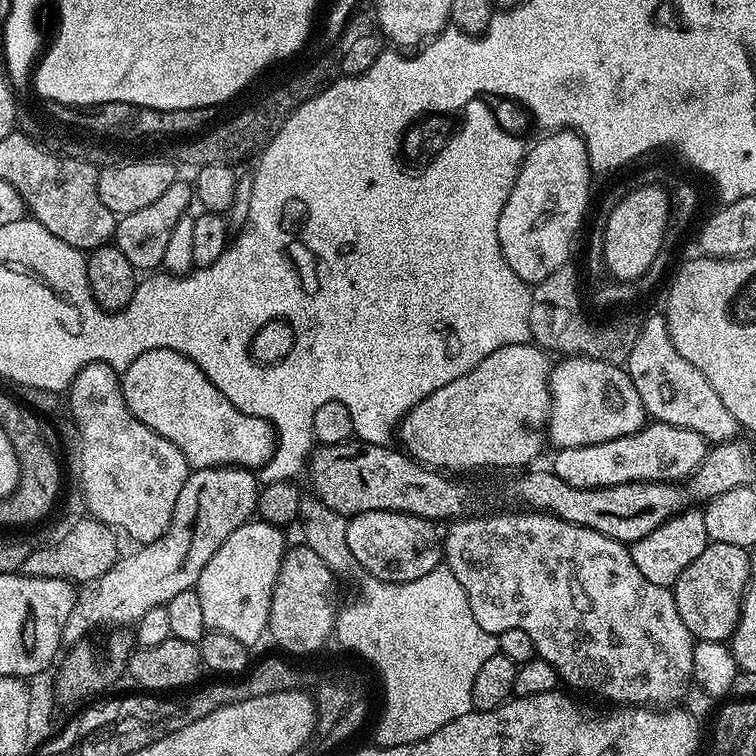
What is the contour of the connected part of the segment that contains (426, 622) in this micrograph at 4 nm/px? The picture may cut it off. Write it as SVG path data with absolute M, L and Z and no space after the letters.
M315 498L301 499L300 514L304 524L303 543L307 548L329 564L333 573L356 580L356 600L337 611L334 640L369 660L380 671L380 680L384 683L384 713L376 724L375 743L382 748L413 744L422 738L430 738L430 734L442 730L446 722L454 722L454 718L462 718L462 714L473 711L470 690L474 690L474 677L478 669L500 650L500 642L497 633L478 626L470 610L470 598L466 598L466 590L462 590L452 571L441 566L430 570L430 574L422 574L422 578L414 578L414 582L387 584L371 576L350 554L346 546L349 517L338 514L338 510L330 510L330 506Z

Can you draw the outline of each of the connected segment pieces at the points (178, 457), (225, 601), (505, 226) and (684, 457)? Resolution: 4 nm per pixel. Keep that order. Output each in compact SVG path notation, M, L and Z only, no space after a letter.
M108 364L85 366L74 378L66 397L79 432L80 482L84 486L87 511L103 524L115 526L121 533L129 532L137 540L137 545L152 544L162 538L172 524L176 499L182 494L182 486L190 471L182 450L134 418L120 389L120 376Z
M253 518L238 526L238 530L218 546L218 554L206 562L206 570L202 570L194 589L202 602L202 615L209 630L231 634L249 646L265 639L278 570L290 547L284 532L281 525Z
M557 130L539 137L536 145L529 147L518 170L518 178L510 190L510 198L506 198L506 206L502 206L502 214L498 218L498 242L502 246L502 254L514 270L518 278L522 278L529 286L535 286L544 278L549 278L554 270L569 263L568 255L572 252L572 239L584 220L584 211L588 208L588 146L583 136L571 130Z
M648 422L629 436L614 438L600 445L559 449L555 453L556 461L550 464L550 468L558 478L579 488L605 488L608 485L629 484L635 480L680 482L696 471L709 447L702 434L694 434L694 430Z

